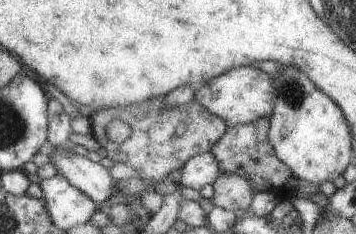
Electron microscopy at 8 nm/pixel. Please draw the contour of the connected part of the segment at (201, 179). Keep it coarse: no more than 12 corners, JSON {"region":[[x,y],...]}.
{"region":[[213,151],[194,156],[180,184],[197,191],[218,179]]}

